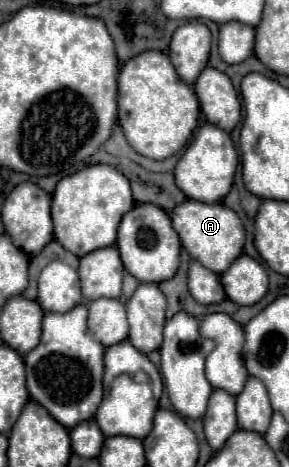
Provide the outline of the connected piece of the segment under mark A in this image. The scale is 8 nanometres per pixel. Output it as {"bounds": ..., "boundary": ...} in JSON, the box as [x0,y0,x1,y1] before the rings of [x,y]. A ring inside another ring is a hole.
{"bounds":[170,200,246,274],"boundary":[[[184,200],[172,210],[170,216],[172,216],[174,230],[178,232],[186,252],[194,260],[204,264],[208,270],[216,274],[224,274],[224,270],[228,270],[228,266],[242,254],[246,232],[244,232],[242,220],[238,218],[234,210],[222,204],[204,204],[196,200]]]}

